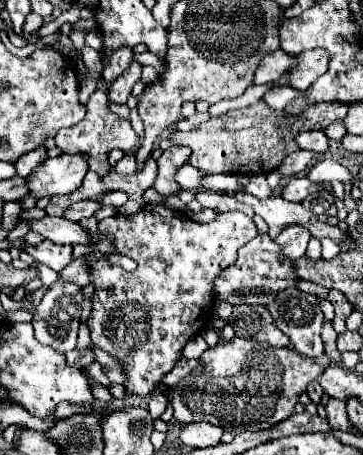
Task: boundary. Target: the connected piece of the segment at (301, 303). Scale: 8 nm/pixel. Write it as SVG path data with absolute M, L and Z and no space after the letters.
M285 288L277 292L277 298L267 304L275 326L291 340L291 348L303 356L319 358L323 354L323 340L321 340L321 324L323 324L323 312L317 304L317 298L313 294L301 292L299 288Z

